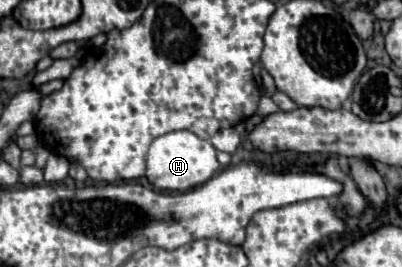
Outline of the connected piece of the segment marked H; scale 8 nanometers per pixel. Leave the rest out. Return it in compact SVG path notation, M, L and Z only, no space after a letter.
M172 131L152 141L146 161L146 179L158 191L178 191L184 193L206 183L216 171L220 163L216 161L216 149L210 141L196 137L190 131Z

